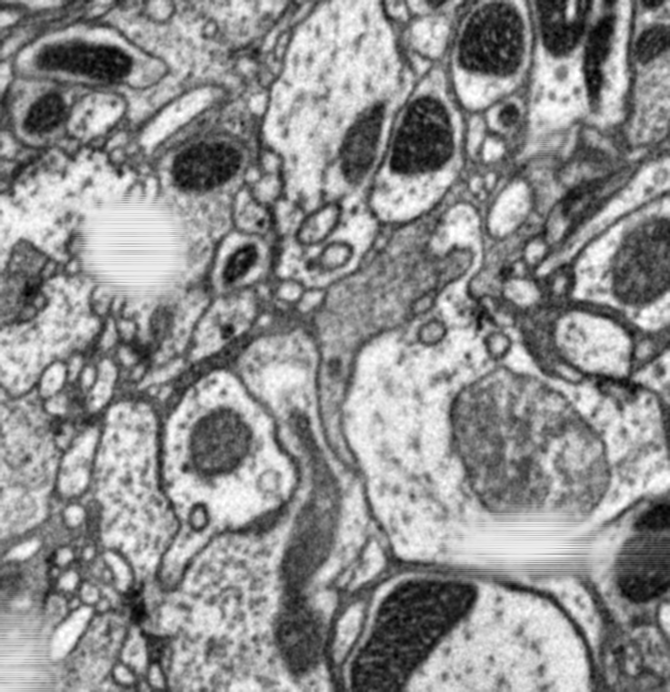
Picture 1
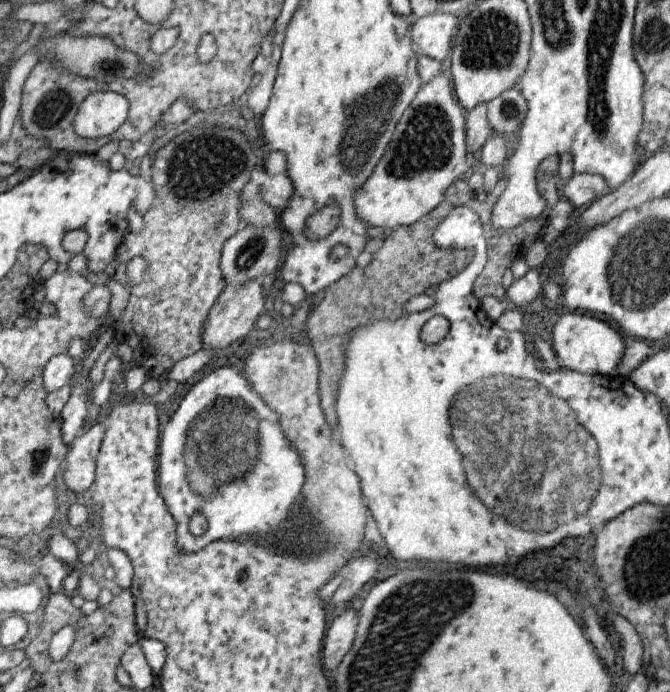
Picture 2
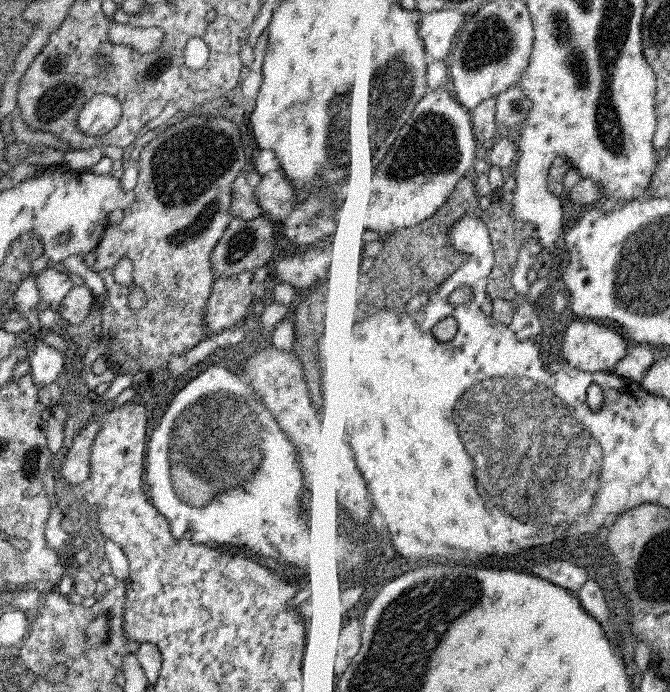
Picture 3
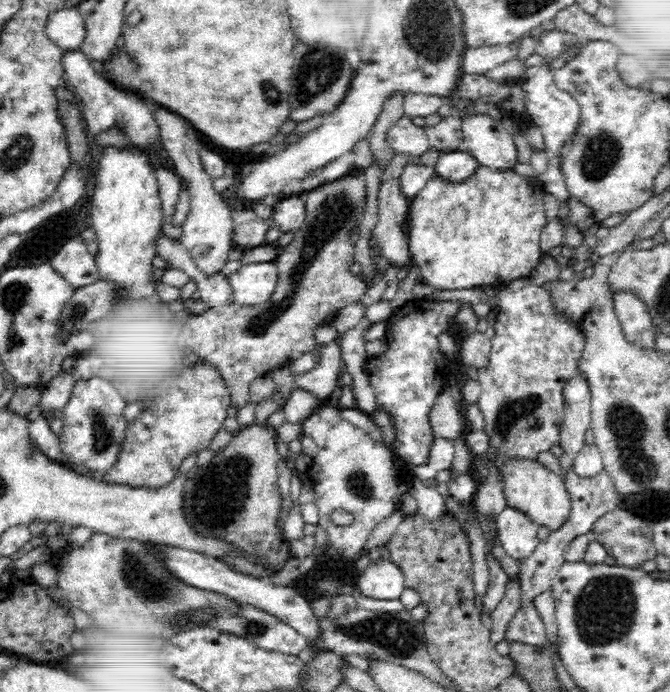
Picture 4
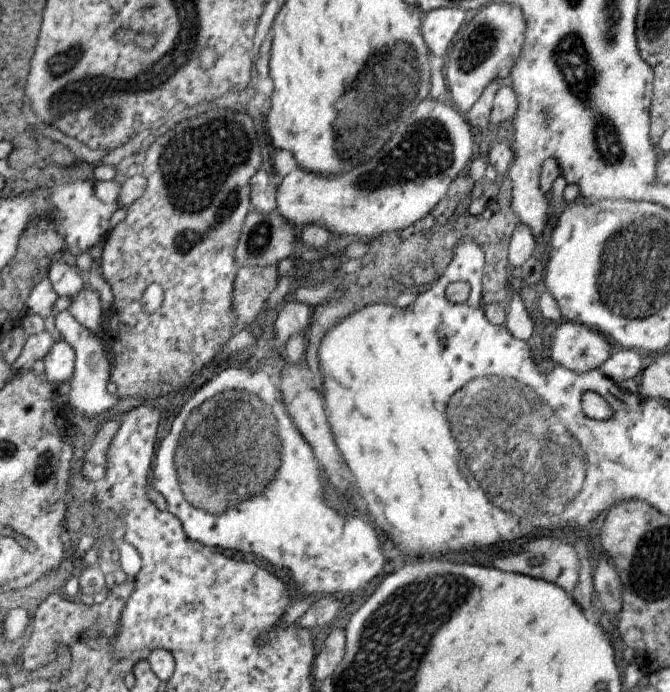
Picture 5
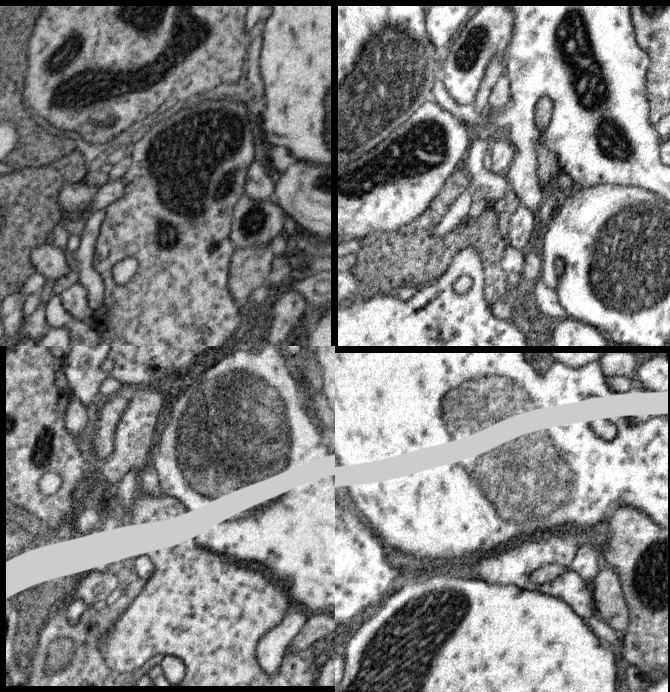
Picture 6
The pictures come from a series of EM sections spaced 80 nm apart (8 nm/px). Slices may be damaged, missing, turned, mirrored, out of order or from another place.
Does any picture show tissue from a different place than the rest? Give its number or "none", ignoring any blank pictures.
4

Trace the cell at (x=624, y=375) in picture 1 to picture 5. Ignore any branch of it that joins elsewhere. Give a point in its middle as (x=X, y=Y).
(x=577, y=348)

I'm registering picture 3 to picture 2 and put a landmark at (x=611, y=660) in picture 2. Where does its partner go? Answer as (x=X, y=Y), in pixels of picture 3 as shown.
(x=622, y=661)

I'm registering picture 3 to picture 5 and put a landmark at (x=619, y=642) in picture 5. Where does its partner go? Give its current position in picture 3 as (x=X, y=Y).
(x=630, y=643)

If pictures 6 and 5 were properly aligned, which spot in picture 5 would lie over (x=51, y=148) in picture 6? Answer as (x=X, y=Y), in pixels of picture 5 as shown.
(x=58, y=153)

